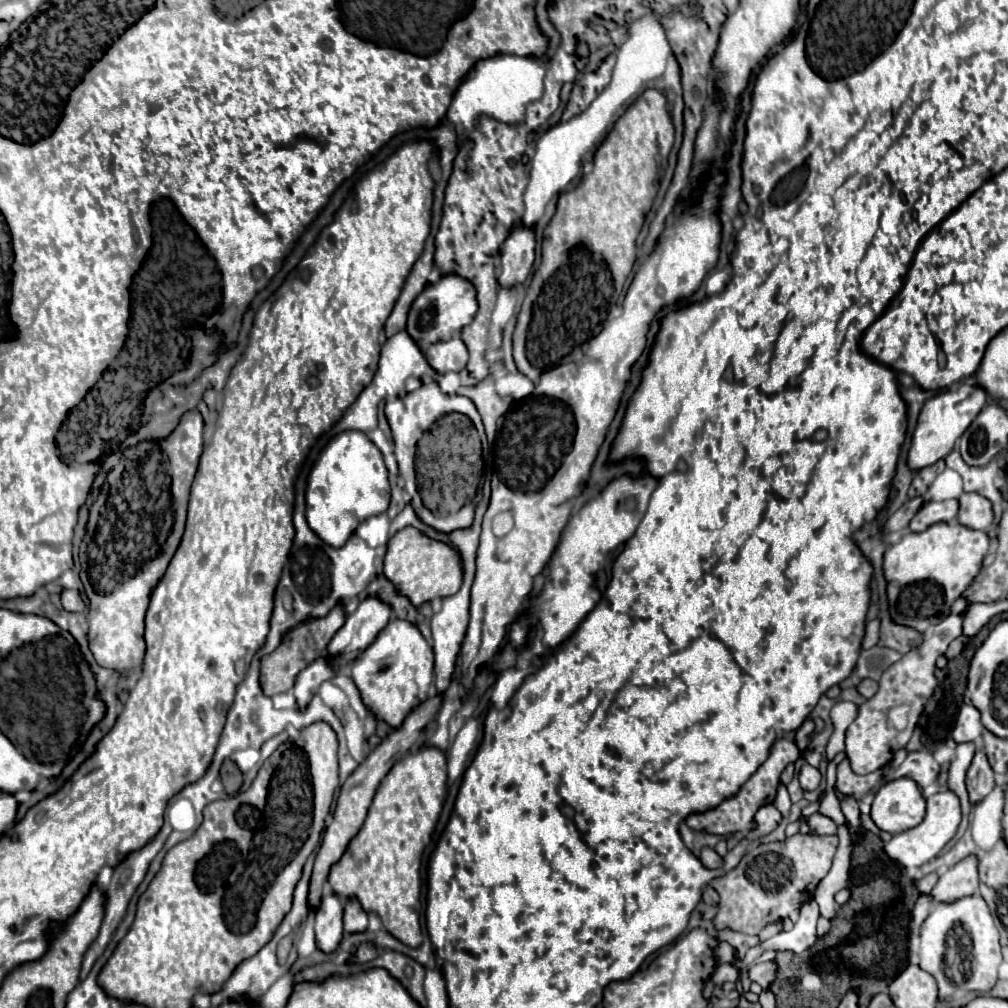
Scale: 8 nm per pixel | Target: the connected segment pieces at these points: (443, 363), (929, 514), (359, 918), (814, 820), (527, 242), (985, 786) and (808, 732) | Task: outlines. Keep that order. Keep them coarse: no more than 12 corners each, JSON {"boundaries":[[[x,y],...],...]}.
{"boundaries":[[[461,338],[429,344],[425,358],[439,374],[461,372],[469,352]],[[957,500],[925,502],[913,516],[911,532],[937,522],[955,522]],[[343,898],[345,932],[365,932],[367,912],[357,898]],[[819,812],[807,819],[811,832],[833,835],[837,824]],[[515,224],[501,246],[499,286],[533,266],[535,230]],[[977,750],[967,770],[971,804],[995,786],[985,752]],[[807,719],[796,731],[795,741],[801,753],[806,751],[815,725]]]}

